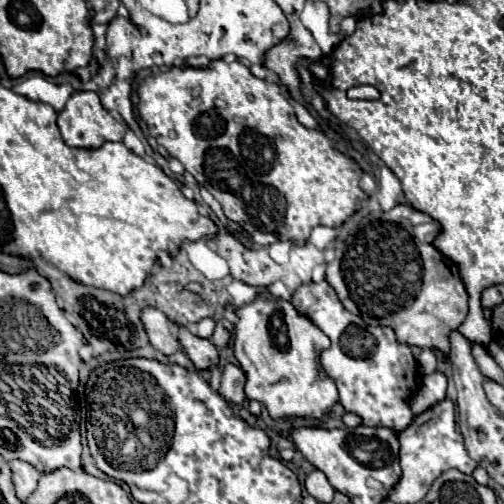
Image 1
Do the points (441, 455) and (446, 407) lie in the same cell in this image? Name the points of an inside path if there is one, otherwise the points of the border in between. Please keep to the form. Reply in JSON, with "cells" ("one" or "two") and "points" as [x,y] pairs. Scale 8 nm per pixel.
{"cells":"one","points":[[428,440]]}

